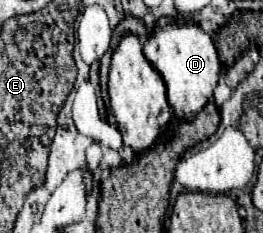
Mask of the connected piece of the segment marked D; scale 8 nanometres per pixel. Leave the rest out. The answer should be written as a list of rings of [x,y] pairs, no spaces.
[[[169,23],[161,29],[155,29],[155,33],[143,45],[143,55],[163,77],[167,87],[167,101],[177,119],[191,121],[213,99],[221,63],[211,37],[199,25]]]

